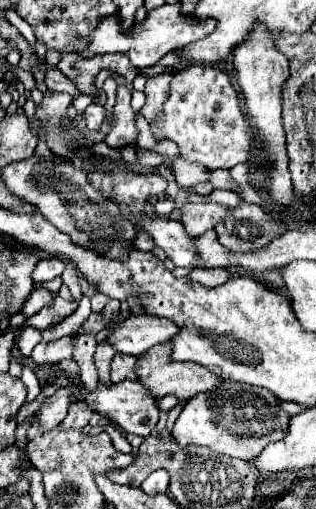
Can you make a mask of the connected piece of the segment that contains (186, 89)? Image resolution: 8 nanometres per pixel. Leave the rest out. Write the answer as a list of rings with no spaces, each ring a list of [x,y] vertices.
[[[193,64],[181,72],[177,72],[171,80],[171,96],[165,102],[165,114],[161,118],[157,118],[151,124],[151,132],[155,138],[169,138],[179,146],[179,154],[195,164],[203,164],[207,170],[229,170],[239,162],[247,162],[253,148],[253,132],[251,126],[247,122],[247,116],[243,114],[241,106],[239,106],[239,98],[237,92],[229,80],[229,76],[213,66],[205,66],[205,64]]]

